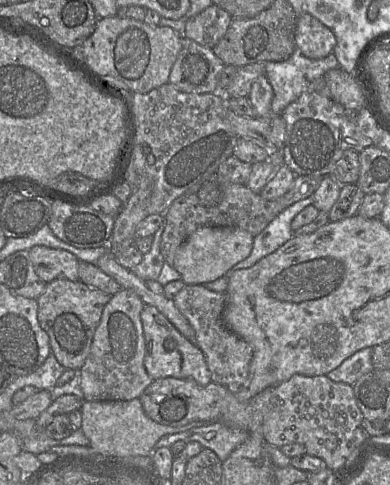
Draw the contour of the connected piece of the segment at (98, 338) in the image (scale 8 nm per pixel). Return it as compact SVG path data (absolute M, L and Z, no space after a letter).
M121 289L105 305L90 354L80 369L84 401L128 401L139 398L153 382L144 367L145 337L141 312L146 304L132 290Z

